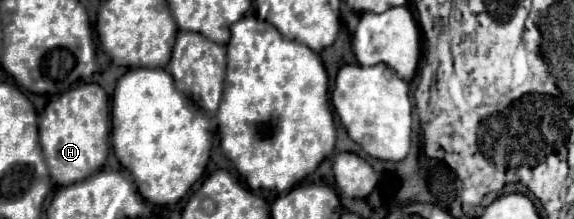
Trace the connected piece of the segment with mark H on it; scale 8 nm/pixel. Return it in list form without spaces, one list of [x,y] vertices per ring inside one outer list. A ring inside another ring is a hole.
[[[96,83],[77,84],[49,102],[39,120],[39,142],[55,184],[67,186],[103,168],[109,154],[109,98]]]

